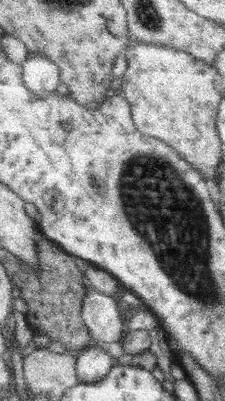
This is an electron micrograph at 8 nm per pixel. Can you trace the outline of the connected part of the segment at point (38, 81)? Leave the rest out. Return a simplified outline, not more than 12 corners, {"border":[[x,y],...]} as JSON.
{"border":[[29,54],[24,80],[38,98],[56,93],[63,83],[60,66]]}

